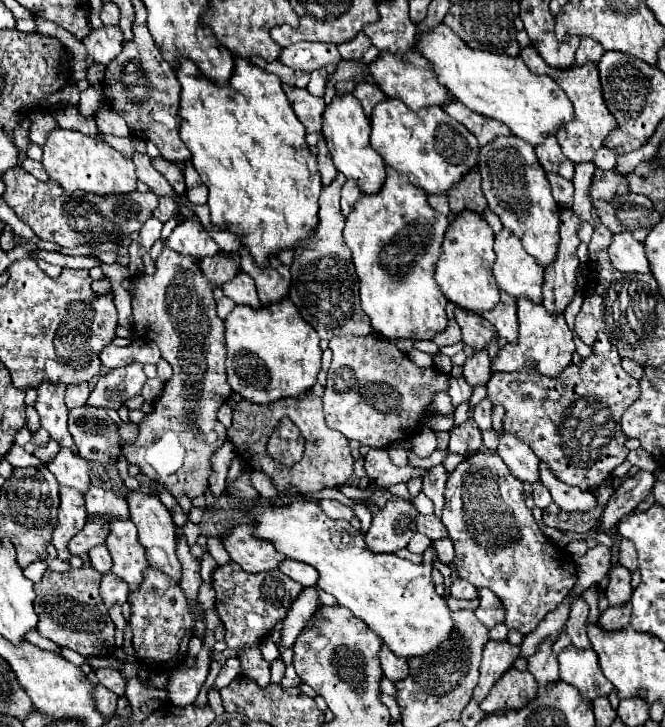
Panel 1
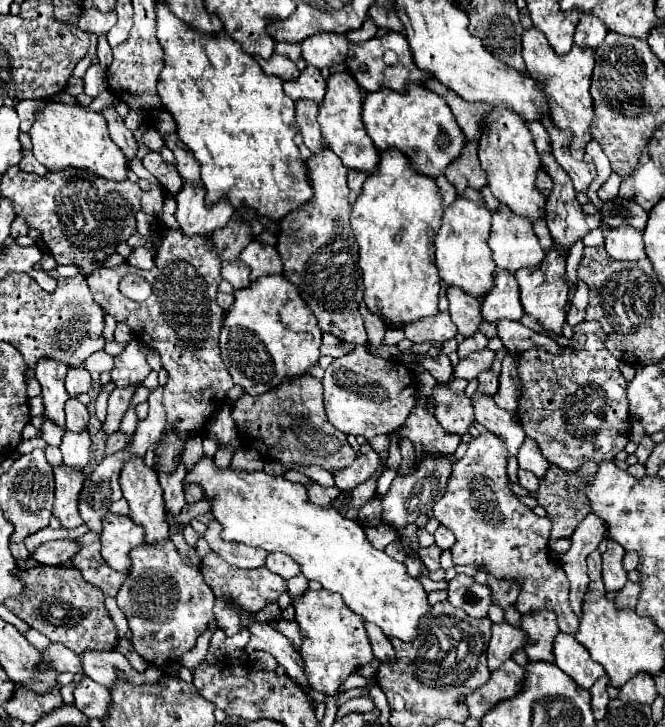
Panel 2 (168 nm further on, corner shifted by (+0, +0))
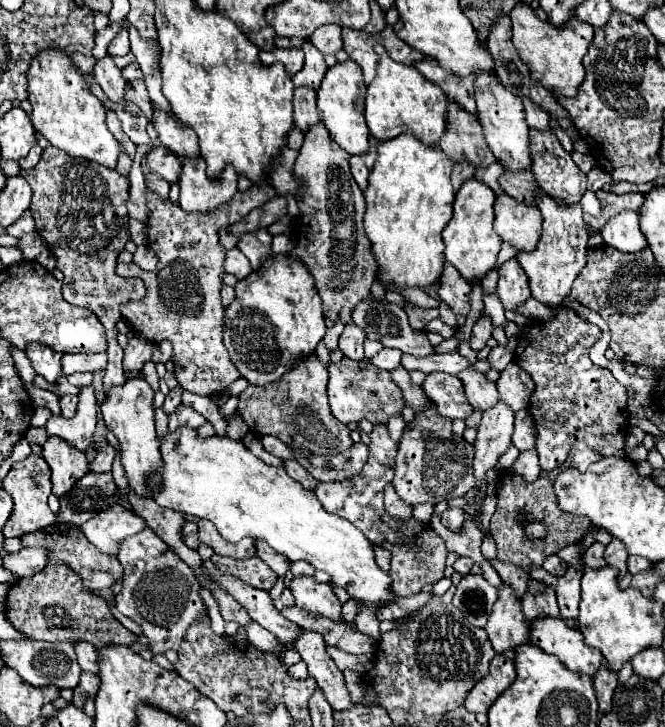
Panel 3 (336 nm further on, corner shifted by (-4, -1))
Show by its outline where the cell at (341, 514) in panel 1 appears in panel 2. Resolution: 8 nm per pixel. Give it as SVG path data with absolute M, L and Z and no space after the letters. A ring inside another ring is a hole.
M314 483L308 489L310 501L316 503L316 505L322 505L322 507L330 507L332 501L334 501L334 497L338 497L338 493L340 493L340 489L336 489L336 487L322 487L318 483Z

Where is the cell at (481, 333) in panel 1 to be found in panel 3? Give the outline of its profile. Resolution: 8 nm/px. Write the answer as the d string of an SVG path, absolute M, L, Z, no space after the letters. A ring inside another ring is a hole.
M444 262L442 276L438 278L438 296L454 310L454 314L468 316L470 284L458 274L458 270L454 270L454 266L450 266L450 262Z

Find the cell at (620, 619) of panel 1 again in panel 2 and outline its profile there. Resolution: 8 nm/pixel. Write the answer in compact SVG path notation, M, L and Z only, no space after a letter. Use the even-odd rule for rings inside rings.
M628 581L626 587L624 587L624 589L618 593L618 597L614 599L614 605L616 605L618 609L626 609L626 607L634 609L634 605L638 603L638 593L640 593L640 585Z

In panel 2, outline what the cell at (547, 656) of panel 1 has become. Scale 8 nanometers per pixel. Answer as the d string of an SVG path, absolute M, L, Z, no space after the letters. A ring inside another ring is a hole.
M530 613L530 617L522 617L522 629L526 631L526 655L530 661L548 661L554 663L552 645L556 635L560 633L556 625L554 613Z

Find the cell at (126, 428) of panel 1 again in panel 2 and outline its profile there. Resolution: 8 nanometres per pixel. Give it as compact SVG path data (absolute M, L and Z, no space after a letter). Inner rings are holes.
M116 431L116 433L112 433L112 435L108 437L104 455L112 455L112 453L116 453L116 451L124 449L126 445L128 445L128 437L126 437L126 433L122 433L122 431Z

